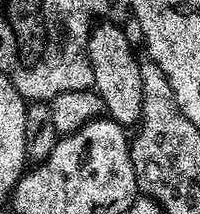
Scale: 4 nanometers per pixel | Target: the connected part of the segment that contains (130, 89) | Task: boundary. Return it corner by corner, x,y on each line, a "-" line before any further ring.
100,20
87,36
86,51
95,80
93,88
103,100
106,116
121,126
135,127
141,115
140,58
131,50
131,41
123,27
113,21

